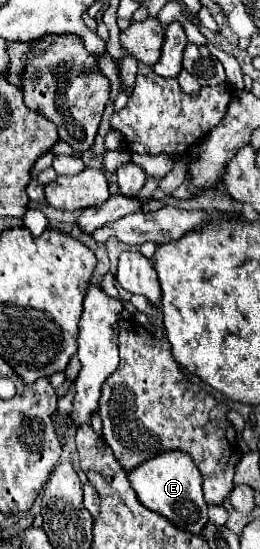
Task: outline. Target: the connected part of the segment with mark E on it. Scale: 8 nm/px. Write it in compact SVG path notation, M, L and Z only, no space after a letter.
M170 451L156 455L148 459L146 463L138 465L128 473L128 479L132 483L132 489L136 491L136 497L144 507L150 511L156 511L164 515L168 521L172 521L176 527L190 531L190 533L200 533L202 527L208 523L208 511L206 511L206 501L202 493L202 479L200 471L190 459L188 453L182 451Z

